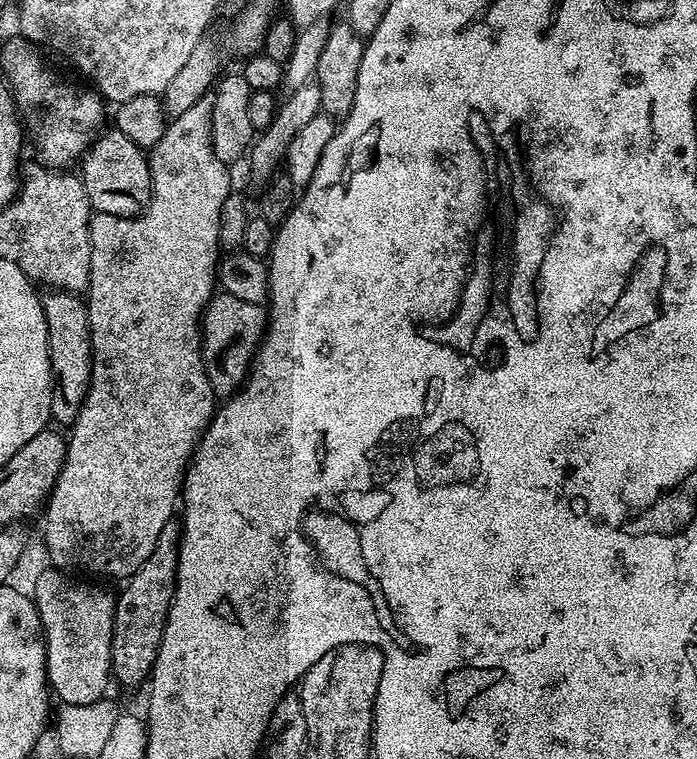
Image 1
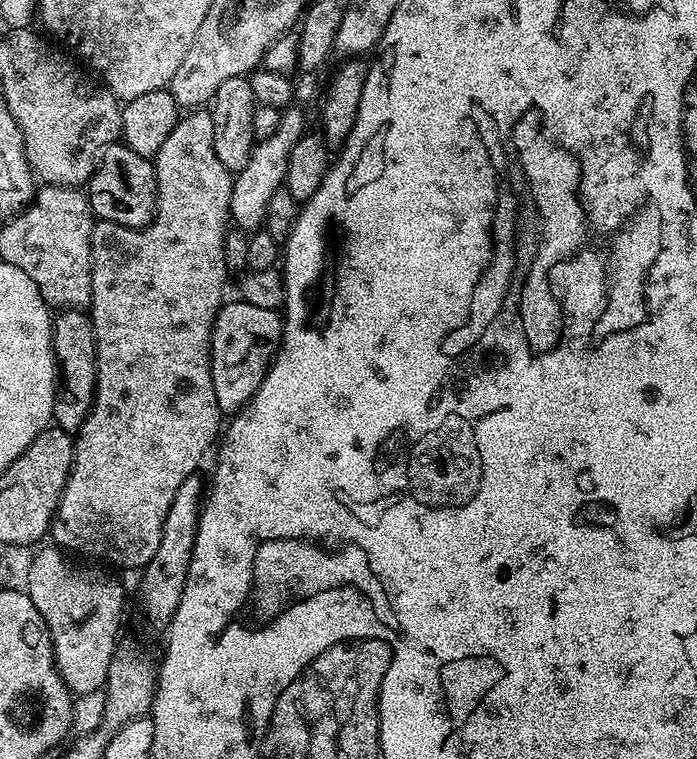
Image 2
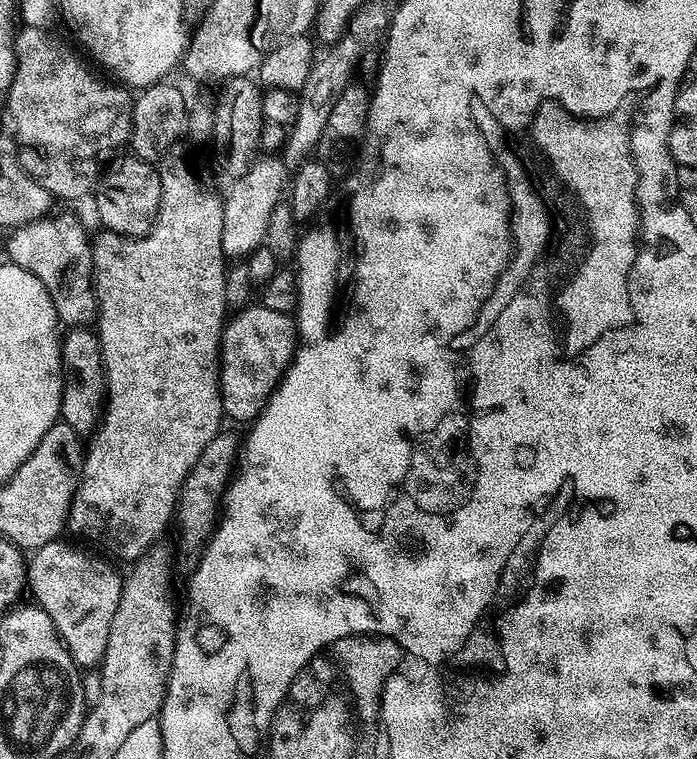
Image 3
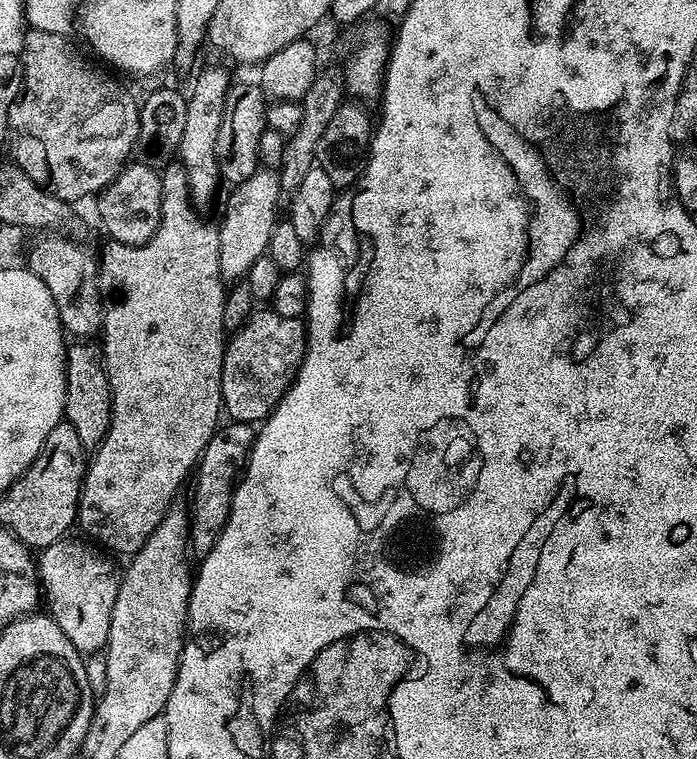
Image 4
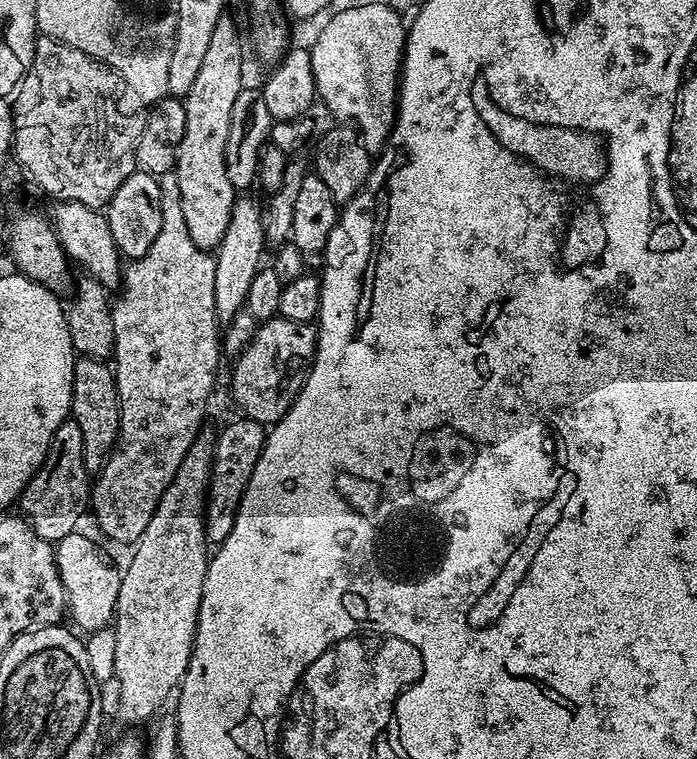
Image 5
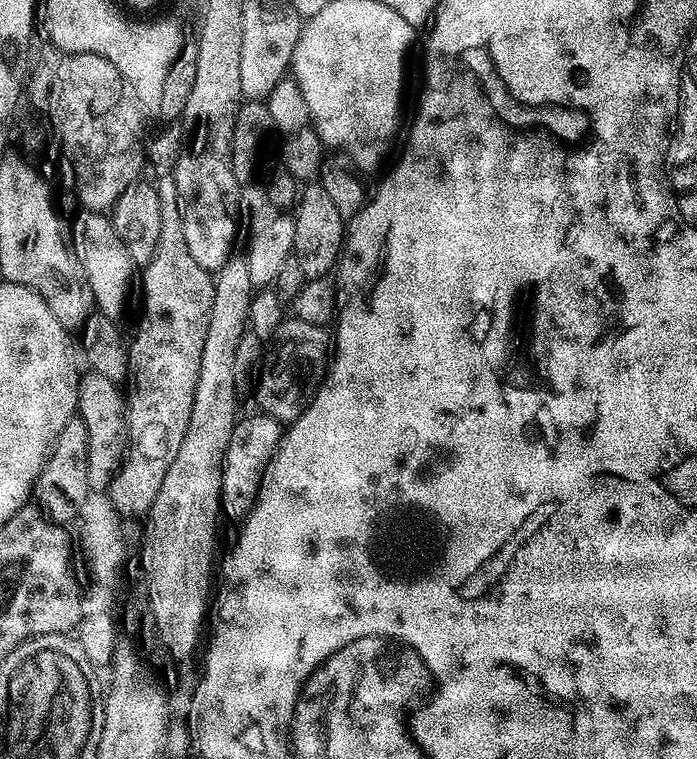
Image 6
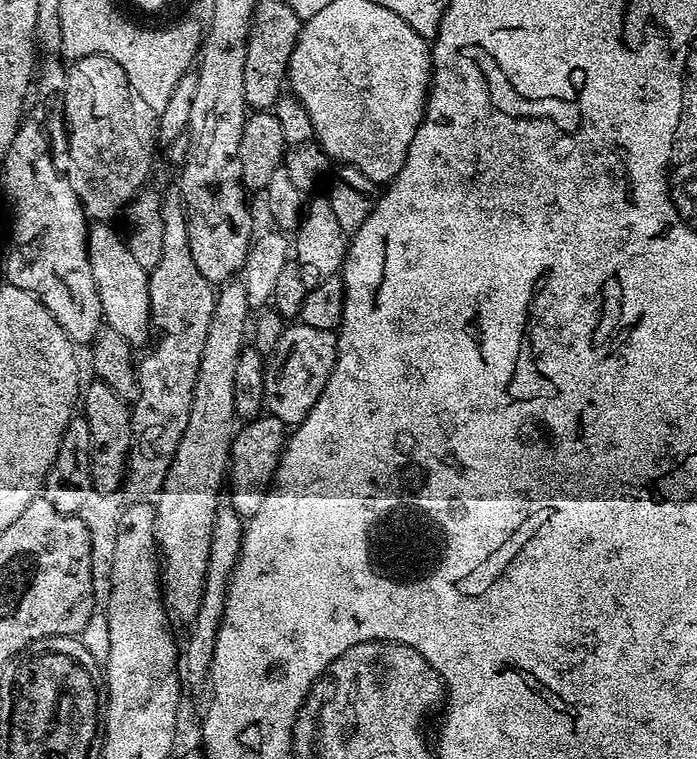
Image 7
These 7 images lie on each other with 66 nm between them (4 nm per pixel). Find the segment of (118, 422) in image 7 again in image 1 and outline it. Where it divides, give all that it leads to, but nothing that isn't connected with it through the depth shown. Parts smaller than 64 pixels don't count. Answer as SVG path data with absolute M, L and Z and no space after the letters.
M48 290L43 293L44 317L48 327L48 357L52 367L51 419L70 426L82 410L92 377L92 335L88 327L87 303L75 292Z

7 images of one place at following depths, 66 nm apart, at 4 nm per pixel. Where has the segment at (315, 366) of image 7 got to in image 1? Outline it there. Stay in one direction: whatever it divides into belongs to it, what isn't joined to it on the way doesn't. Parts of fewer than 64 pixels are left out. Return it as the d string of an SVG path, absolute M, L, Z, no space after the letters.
M226 291L209 300L200 321L200 353L206 378L210 378L217 397L227 398L243 385L265 331L266 312L261 305L242 302L242 298L234 298Z

